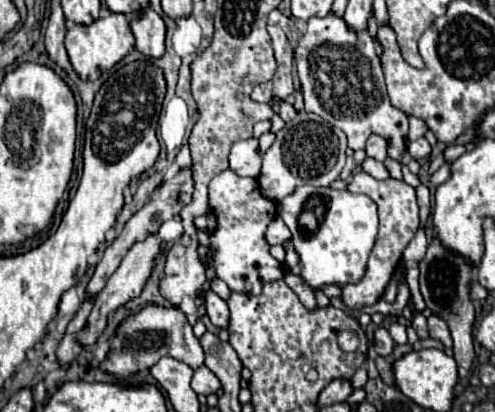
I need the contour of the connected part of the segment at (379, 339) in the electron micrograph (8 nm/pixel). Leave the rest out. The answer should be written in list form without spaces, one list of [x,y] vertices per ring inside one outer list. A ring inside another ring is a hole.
[[[378,327],[378,329],[376,329],[376,335],[374,335],[374,349],[376,349],[376,353],[382,355],[382,357],[390,355],[392,349],[394,349],[394,341],[392,341],[390,333],[388,333],[384,327]]]

